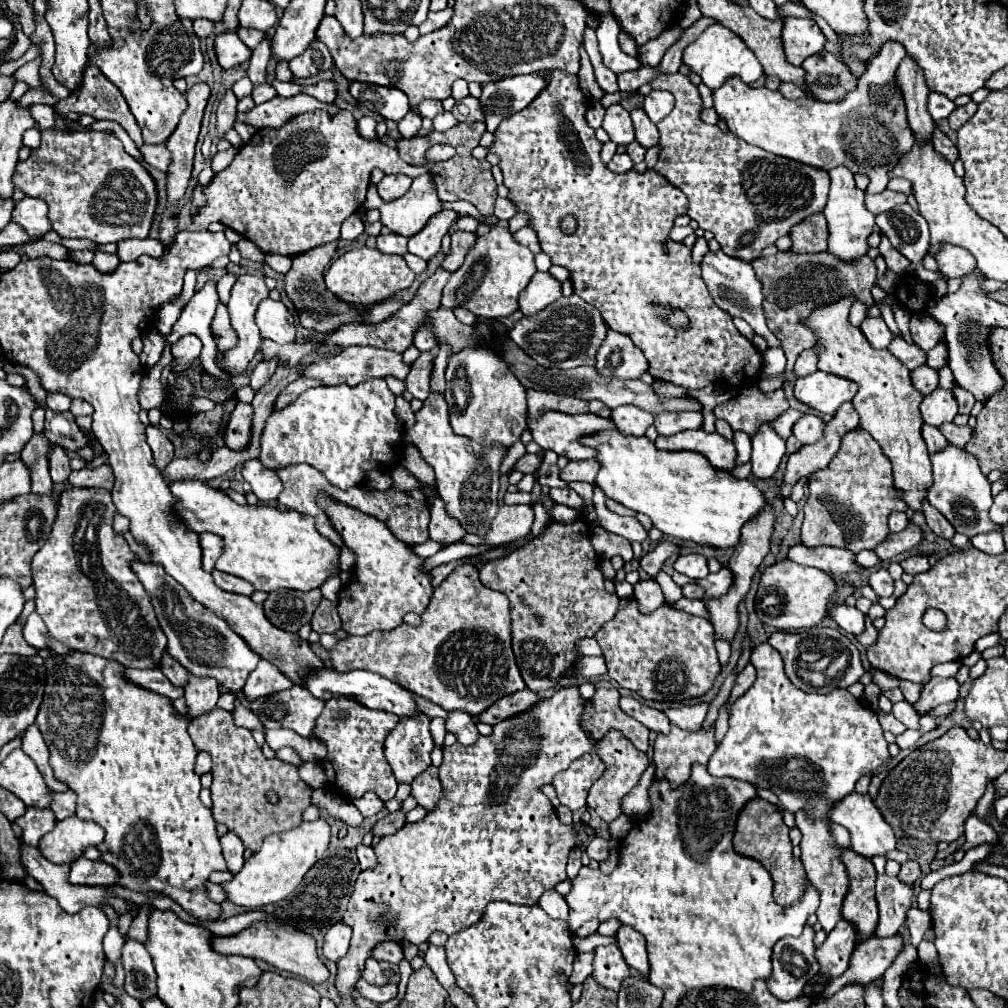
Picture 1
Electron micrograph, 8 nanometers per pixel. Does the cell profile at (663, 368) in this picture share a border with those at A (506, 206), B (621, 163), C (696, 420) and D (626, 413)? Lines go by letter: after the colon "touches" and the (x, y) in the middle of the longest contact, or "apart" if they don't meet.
A: touches (514, 202)
B: touches (617, 172)
C: apart
D: apart

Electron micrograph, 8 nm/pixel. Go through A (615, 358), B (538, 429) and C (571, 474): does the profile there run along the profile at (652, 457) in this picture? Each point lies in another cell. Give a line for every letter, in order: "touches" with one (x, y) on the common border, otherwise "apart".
A: apart
B: touches (593, 434)
C: touches (599, 470)

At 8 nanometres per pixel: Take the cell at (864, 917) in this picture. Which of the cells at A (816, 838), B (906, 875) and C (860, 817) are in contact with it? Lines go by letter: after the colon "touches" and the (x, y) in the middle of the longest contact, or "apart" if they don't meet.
A: touches (848, 881)
B: apart
C: touches (859, 854)

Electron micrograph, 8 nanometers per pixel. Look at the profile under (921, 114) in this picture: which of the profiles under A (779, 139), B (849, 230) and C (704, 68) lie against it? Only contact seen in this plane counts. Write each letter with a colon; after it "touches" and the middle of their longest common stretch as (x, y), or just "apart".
A: touches (906, 118)
B: apart
C: apart

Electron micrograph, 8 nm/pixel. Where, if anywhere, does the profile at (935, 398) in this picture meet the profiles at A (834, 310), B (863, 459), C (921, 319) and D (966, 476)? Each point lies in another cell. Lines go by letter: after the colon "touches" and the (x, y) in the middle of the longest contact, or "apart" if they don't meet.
A: touches (920, 411)
B: apart
C: apart
D: apart

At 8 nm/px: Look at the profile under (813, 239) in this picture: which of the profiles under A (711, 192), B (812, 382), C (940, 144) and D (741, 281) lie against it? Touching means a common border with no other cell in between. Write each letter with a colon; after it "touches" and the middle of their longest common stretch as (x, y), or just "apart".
A: touches (802, 220)
B: apart
C: apart
D: apart

